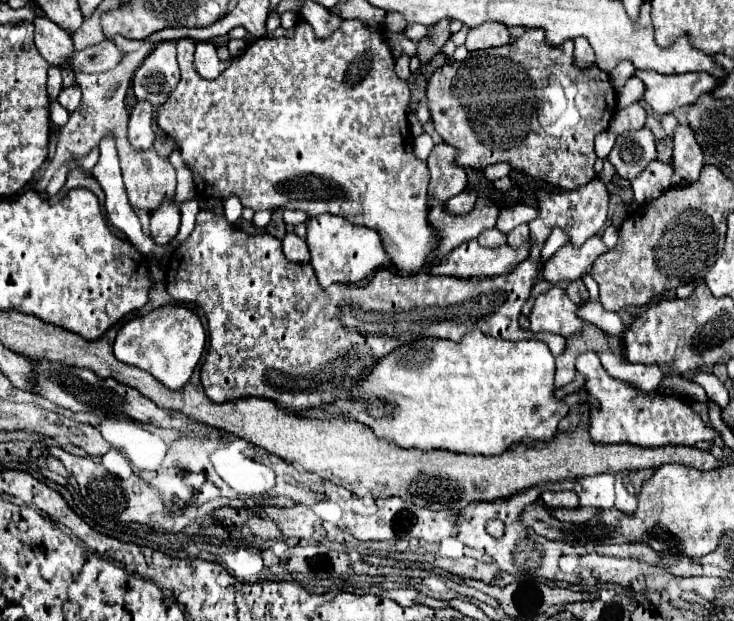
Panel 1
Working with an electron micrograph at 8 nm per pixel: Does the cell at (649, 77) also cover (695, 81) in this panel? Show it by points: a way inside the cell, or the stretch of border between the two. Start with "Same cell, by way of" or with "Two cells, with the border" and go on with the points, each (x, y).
Same cell, by way of (672, 83)

